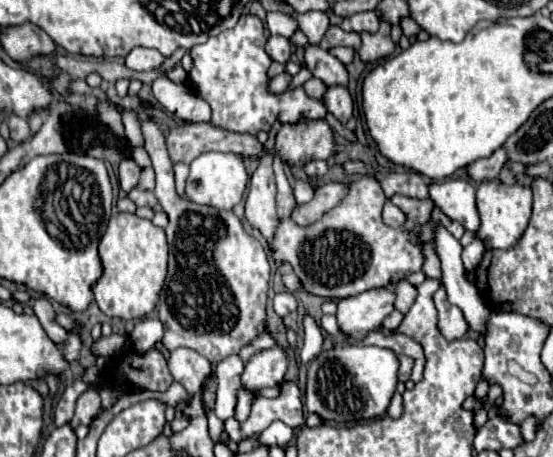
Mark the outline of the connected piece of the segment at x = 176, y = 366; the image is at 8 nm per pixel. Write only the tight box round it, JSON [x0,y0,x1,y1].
[168,348,212,390]

